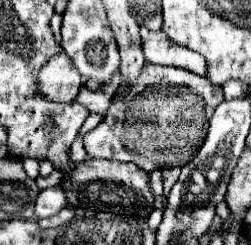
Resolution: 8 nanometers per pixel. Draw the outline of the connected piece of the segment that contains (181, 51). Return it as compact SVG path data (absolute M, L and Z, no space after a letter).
M141 27L141 41L143 41L143 55L149 63L173 65L177 69L185 69L195 75L207 77L205 59L199 53L189 51L187 47L171 43L167 35L163 35L163 31L147 31L145 27Z

